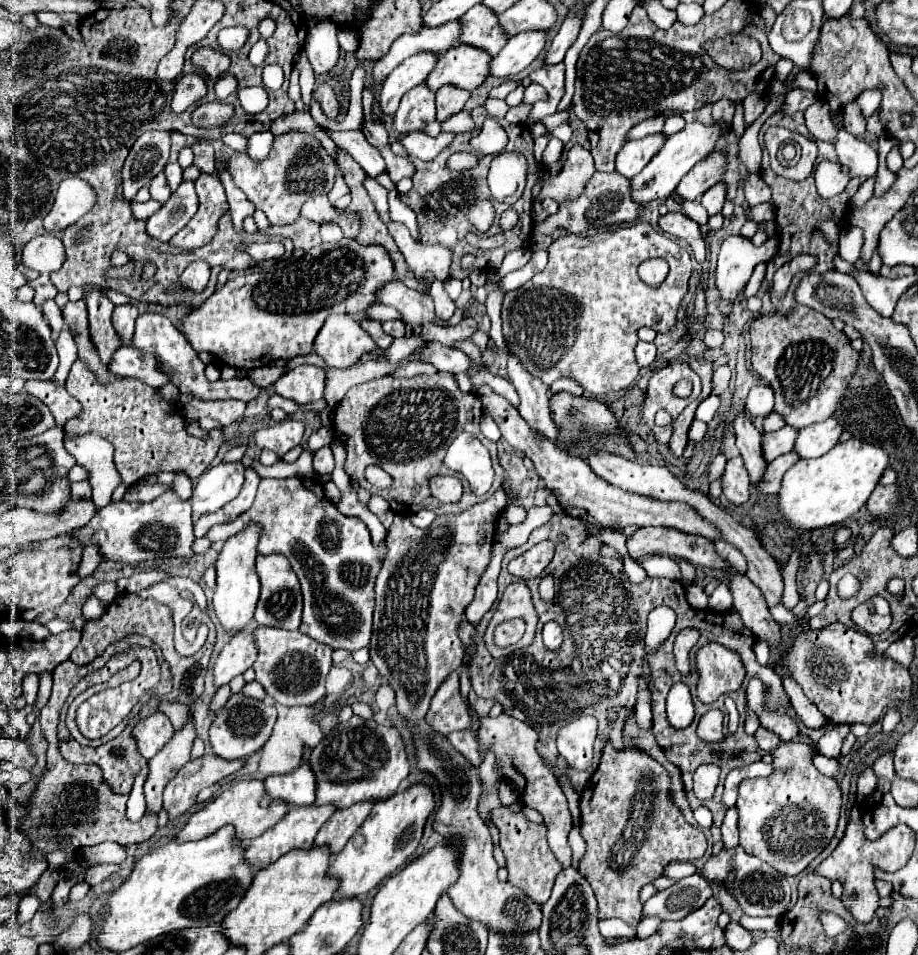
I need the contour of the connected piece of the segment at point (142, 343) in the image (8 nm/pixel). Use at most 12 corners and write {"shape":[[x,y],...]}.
{"shape":[[160,313],[138,315],[132,347],[184,395],[256,399],[246,377],[208,383],[198,353]]}

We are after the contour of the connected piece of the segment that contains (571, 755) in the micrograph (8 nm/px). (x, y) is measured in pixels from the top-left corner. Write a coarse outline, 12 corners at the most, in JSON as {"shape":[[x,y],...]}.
{"shape":[[582,715],[558,731],[558,753],[592,773],[596,717]]}

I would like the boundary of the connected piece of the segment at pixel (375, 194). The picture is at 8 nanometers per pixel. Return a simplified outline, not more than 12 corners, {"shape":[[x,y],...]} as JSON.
{"shape":[[370,177],[364,181],[380,217],[388,215],[388,191]]}

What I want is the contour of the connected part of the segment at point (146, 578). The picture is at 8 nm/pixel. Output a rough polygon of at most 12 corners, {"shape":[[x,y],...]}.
{"shape":[[136,571],[116,581],[118,593],[148,589],[172,577],[166,571]]}

